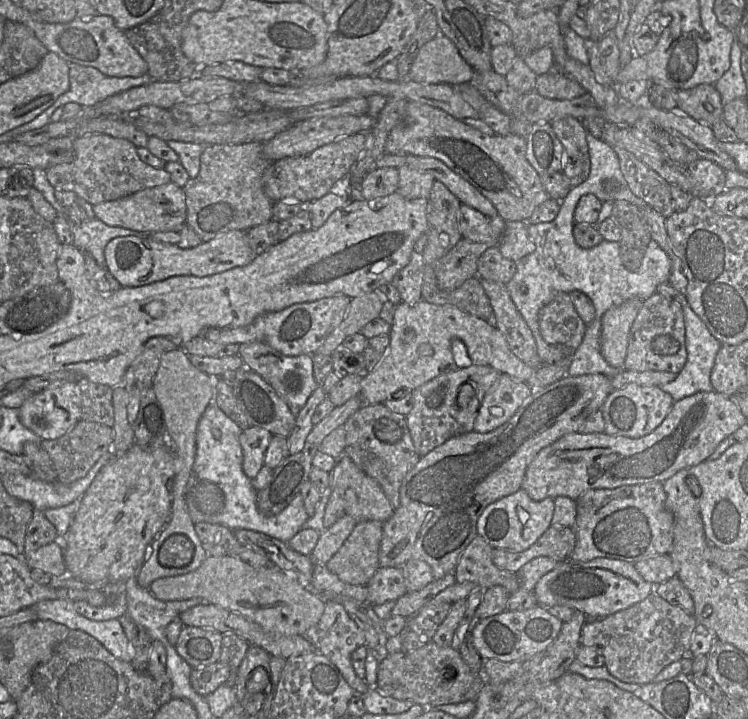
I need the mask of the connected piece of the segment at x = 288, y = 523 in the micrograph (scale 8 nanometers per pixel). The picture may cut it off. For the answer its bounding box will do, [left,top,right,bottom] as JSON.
[185,403,310,542]

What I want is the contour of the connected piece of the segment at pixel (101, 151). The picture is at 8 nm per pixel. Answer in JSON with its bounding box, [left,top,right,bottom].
[46,134,172,205]

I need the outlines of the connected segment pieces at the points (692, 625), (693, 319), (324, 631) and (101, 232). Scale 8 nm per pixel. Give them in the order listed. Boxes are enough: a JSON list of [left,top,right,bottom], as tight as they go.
[[580,592,697,684],[659,303,722,401],[306,601,370,695],[71,218,154,268]]

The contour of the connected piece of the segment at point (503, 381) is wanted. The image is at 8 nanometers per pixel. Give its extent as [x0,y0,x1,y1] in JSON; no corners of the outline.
[474,374,532,433]

